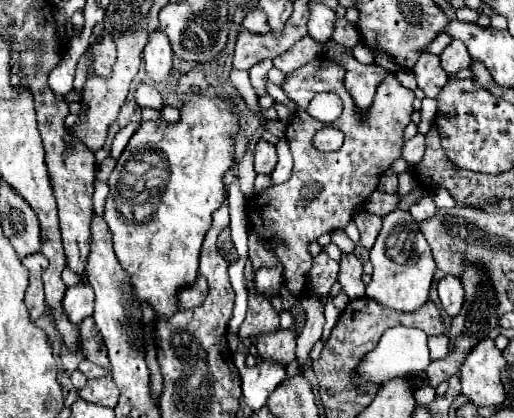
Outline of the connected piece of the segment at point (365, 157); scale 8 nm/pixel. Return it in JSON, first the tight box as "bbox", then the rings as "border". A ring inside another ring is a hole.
{"bbox":[246,58,416,298],"border":[[[316,58],[316,60],[308,62],[304,68],[300,68],[300,72],[288,74],[288,82],[284,84],[284,92],[288,94],[288,98],[314,98],[318,92],[334,92],[334,94],[340,96],[344,105],[343,115],[336,122],[332,122],[332,126],[340,129],[344,132],[344,136],[346,136],[344,138],[344,146],[340,150],[336,150],[336,152],[320,152],[312,144],[314,134],[318,130],[322,130],[324,126],[330,126],[330,124],[324,124],[324,122],[312,118],[312,116],[308,116],[304,110],[298,110],[298,114],[294,114],[292,122],[286,128],[286,140],[288,140],[292,156],[294,156],[294,172],[292,172],[290,180],[284,182],[284,184],[278,184],[278,186],[270,186],[262,194],[252,196],[248,200],[248,204],[246,204],[248,220],[250,220],[250,232],[248,232],[248,248],[250,248],[250,252],[248,252],[248,256],[250,256],[254,272],[258,268],[262,268],[262,266],[276,268],[278,264],[282,264],[282,268],[284,268],[282,270],[284,286],[292,292],[292,296],[300,298],[308,290],[308,286],[306,286],[308,282],[306,280],[308,280],[308,274],[310,274],[310,268],[312,268],[312,260],[314,260],[310,256],[310,252],[308,252],[308,244],[314,242],[318,236],[322,236],[326,232],[334,232],[338,228],[346,228],[348,222],[354,216],[354,210],[360,204],[364,204],[368,200],[368,196],[376,190],[384,170],[400,156],[400,150],[404,146],[402,132],[404,132],[404,128],[410,122],[410,114],[414,110],[412,104],[416,100],[416,94],[410,88],[402,86],[398,82],[398,78],[392,76],[392,72],[388,72],[384,84],[378,86],[374,102],[368,108],[366,116],[360,116],[356,104],[352,102],[350,92],[344,86],[344,72],[342,72],[342,68],[336,66],[328,58]],[[278,240],[282,240],[284,246],[276,244]]]}

